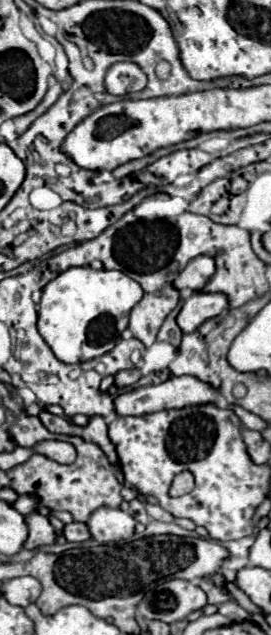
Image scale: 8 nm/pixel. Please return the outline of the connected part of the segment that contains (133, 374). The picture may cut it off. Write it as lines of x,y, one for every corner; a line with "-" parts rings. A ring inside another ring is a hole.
129,369
129,371
119,371
117,375
115,375
115,387
129,387
129,385
133,385
137,379
139,379
141,375
139,375
139,369

